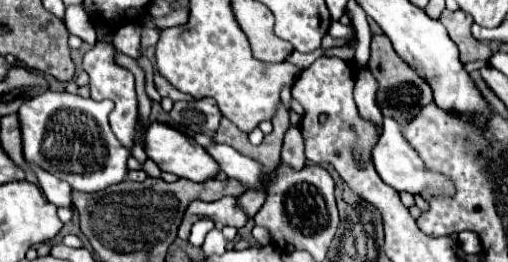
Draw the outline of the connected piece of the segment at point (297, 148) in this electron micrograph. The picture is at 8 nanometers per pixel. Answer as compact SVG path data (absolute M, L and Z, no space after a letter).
M289 127L285 141L283 141L283 151L281 151L281 161L299 165L303 161L303 137L299 127Z

